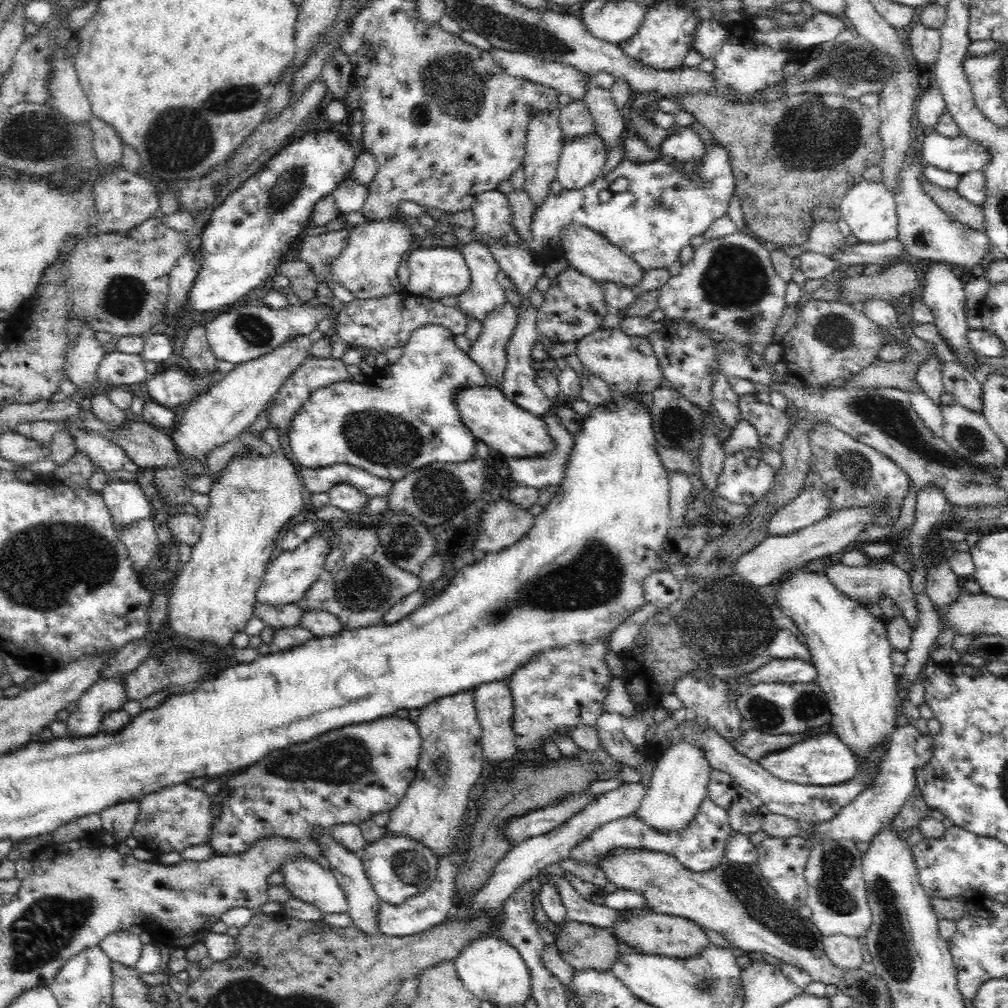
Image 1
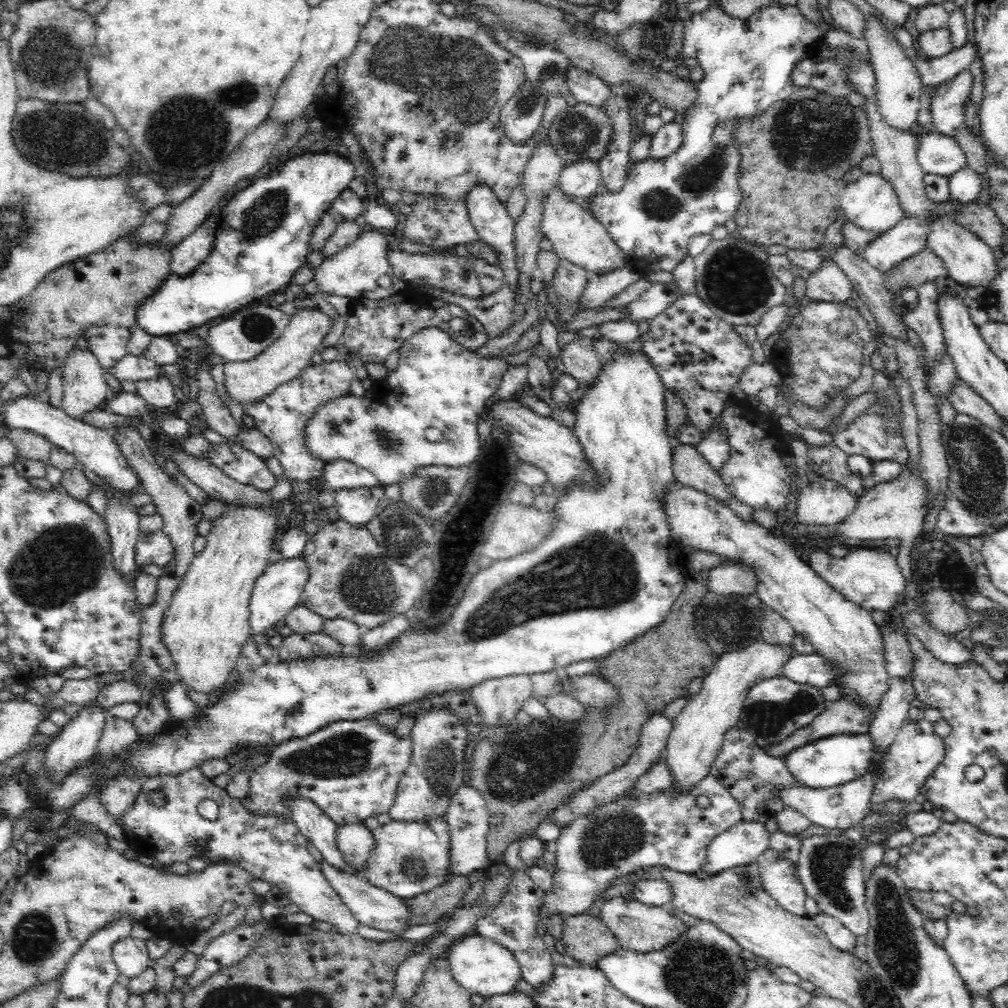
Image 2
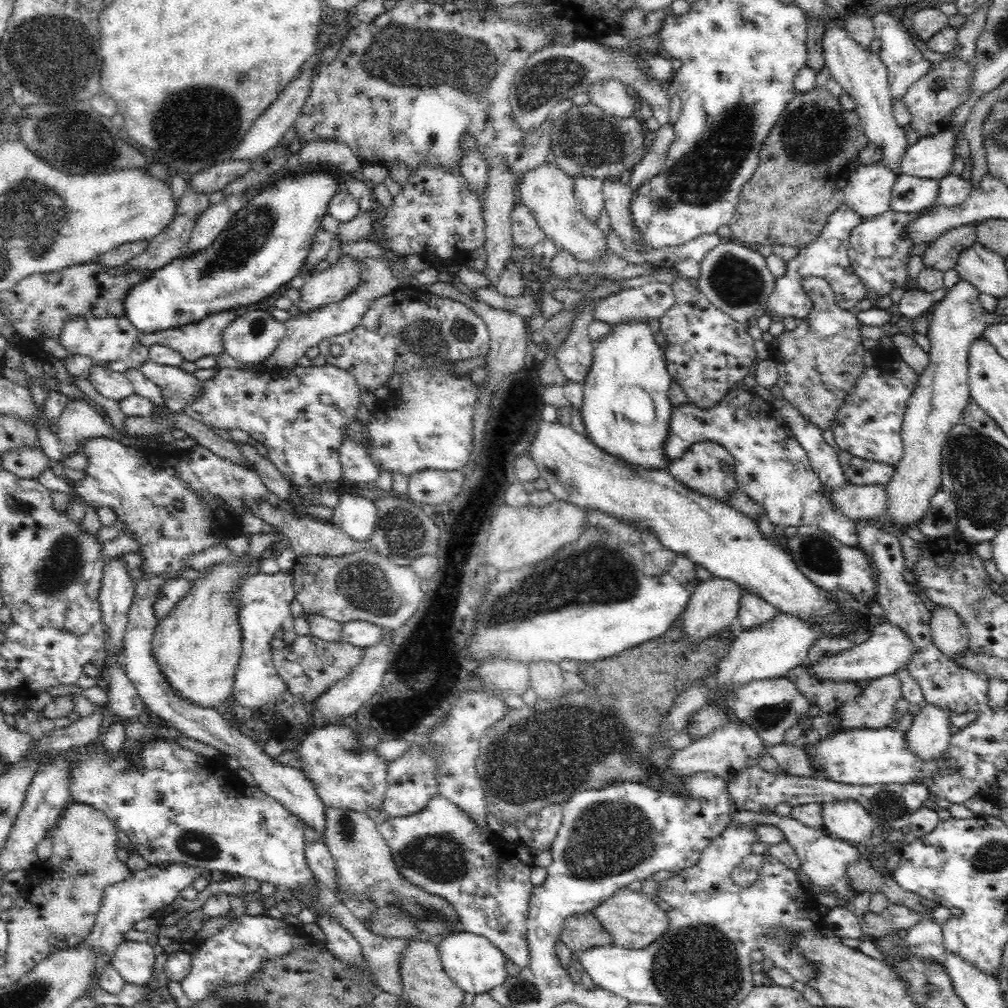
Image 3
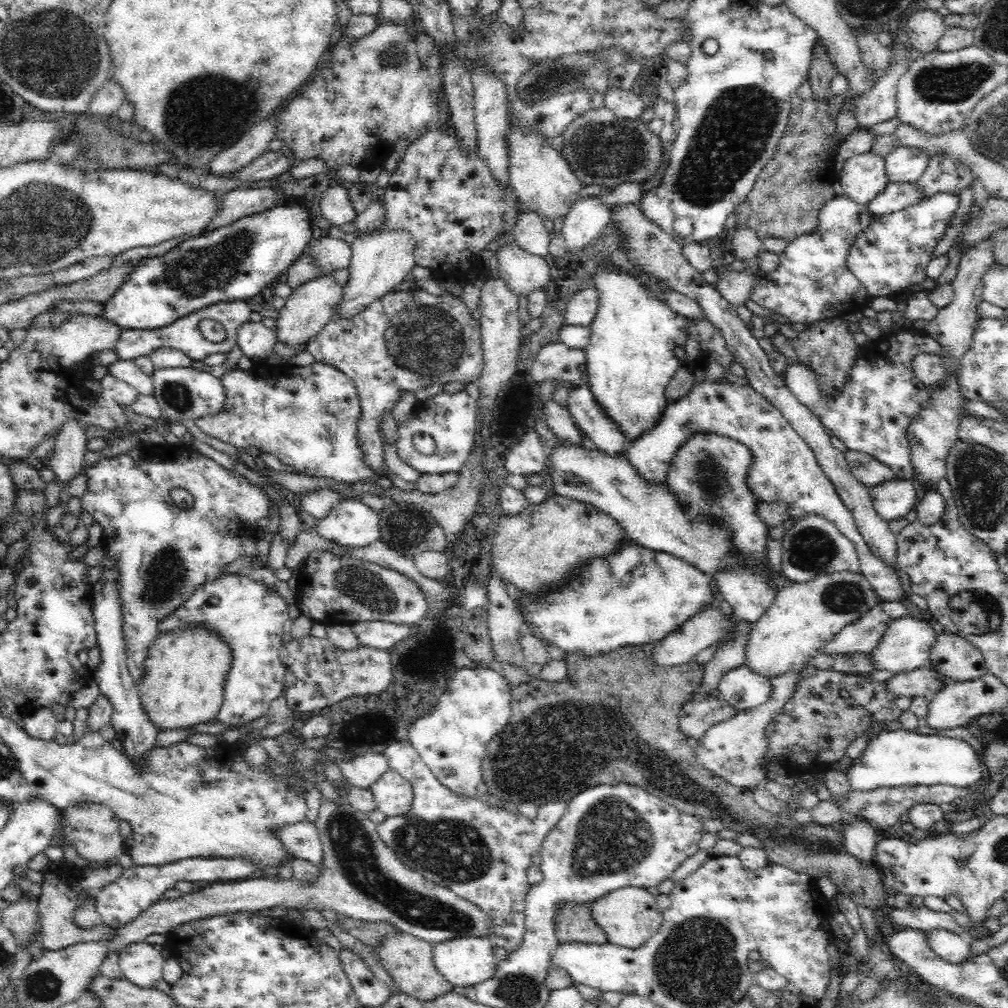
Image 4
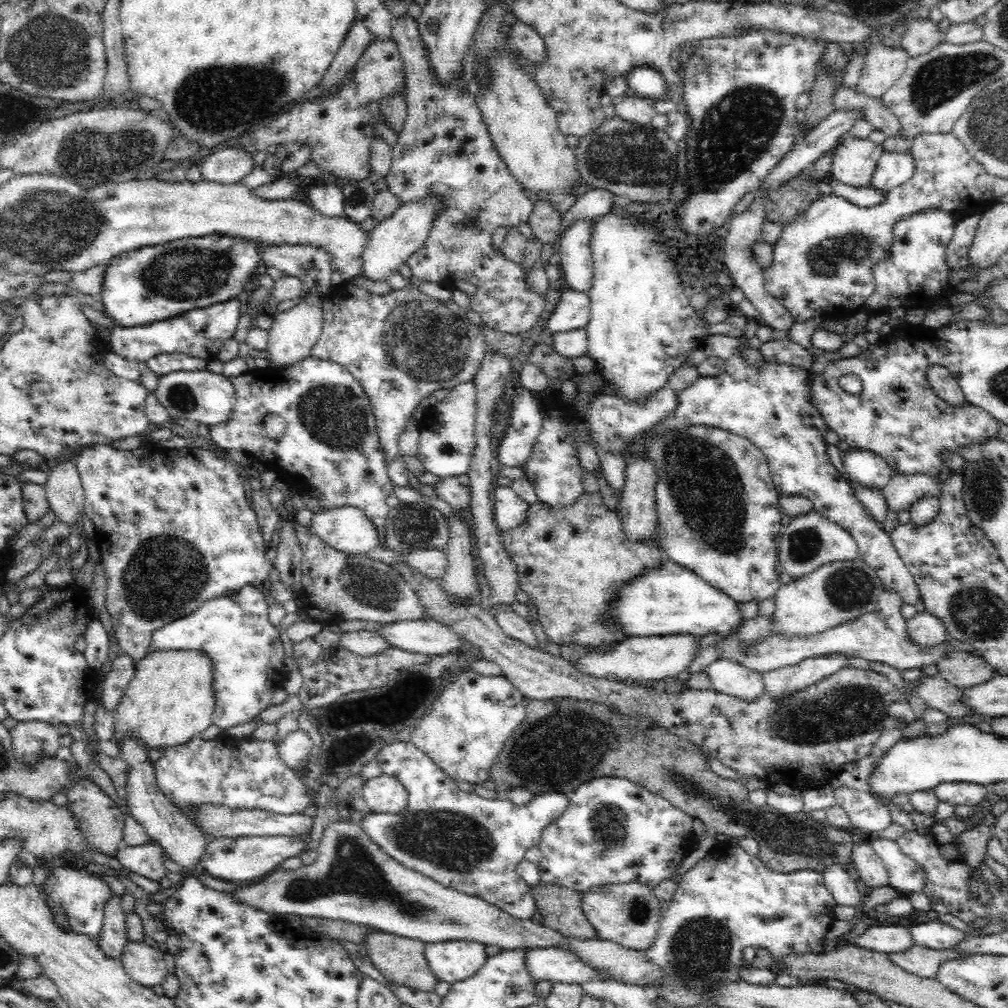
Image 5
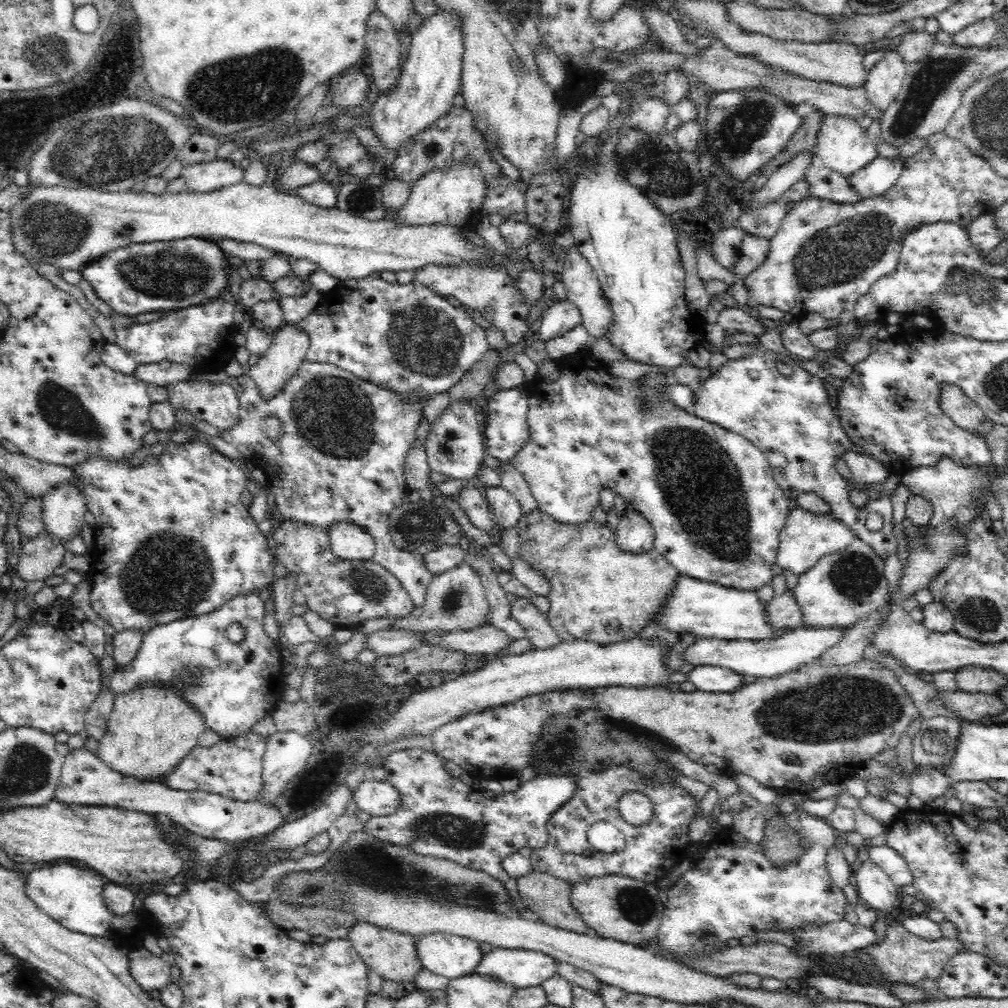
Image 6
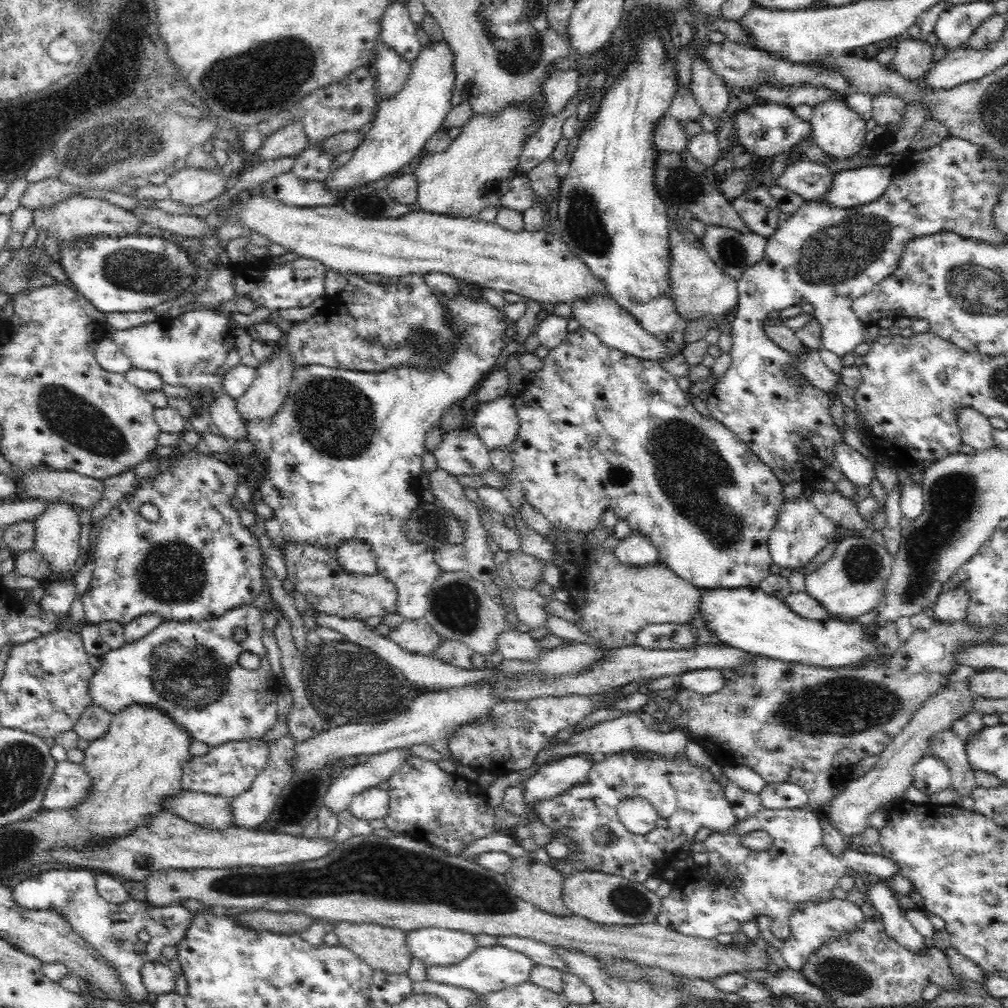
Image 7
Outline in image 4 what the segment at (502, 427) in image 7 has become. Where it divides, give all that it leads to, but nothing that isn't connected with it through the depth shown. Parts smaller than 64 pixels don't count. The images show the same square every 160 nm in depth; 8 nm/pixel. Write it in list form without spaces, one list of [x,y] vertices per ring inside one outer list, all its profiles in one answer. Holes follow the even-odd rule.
[[[534,428],[527,430],[510,452],[505,454],[506,470],[510,474],[529,476],[541,475],[547,456],[540,436]]]

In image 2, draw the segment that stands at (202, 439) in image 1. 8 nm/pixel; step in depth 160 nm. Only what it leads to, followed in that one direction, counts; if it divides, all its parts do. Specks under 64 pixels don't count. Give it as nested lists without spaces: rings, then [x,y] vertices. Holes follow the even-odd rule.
[[[318,306],[301,308],[295,314],[290,315],[288,324],[280,338],[256,359],[249,362],[225,363],[224,385],[228,396],[239,404],[248,404],[254,400],[262,400],[280,384],[299,376],[300,372],[311,364],[311,356],[318,351],[320,344],[326,338],[326,334],[332,330],[334,320],[336,318],[322,312]]]

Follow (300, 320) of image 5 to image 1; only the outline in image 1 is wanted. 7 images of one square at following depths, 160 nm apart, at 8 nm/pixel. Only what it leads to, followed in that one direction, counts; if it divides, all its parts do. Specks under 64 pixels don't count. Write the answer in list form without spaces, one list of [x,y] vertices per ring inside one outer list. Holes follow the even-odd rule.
[[[395,215],[388,219],[367,221],[362,225],[351,227],[347,238],[347,245],[342,252],[329,264],[329,280],[335,284],[339,284],[352,292],[352,294],[362,300],[370,300],[374,298],[382,298],[388,294],[397,293],[404,290],[404,286],[398,281],[398,266],[404,254],[410,250],[410,246],[414,242],[414,235],[410,226],[399,222],[398,216]]]

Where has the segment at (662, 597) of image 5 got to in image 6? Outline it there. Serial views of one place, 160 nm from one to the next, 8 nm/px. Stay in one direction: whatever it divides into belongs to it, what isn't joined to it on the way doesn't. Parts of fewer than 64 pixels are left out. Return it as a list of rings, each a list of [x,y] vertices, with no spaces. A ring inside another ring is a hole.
[[[680,575],[676,580],[676,590],[666,602],[665,612],[655,619],[654,624],[680,634],[692,632],[698,639],[751,640],[768,642],[790,632],[790,627],[779,631],[767,618],[766,603],[752,589],[728,588],[724,585],[694,580],[688,575]]]

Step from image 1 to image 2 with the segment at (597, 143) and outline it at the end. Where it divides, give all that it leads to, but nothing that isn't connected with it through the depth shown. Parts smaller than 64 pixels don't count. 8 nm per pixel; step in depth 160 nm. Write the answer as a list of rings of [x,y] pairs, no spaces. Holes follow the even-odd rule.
[[[576,162],[562,169],[558,185],[568,196],[576,196],[588,201],[596,195],[600,180],[598,162]]]

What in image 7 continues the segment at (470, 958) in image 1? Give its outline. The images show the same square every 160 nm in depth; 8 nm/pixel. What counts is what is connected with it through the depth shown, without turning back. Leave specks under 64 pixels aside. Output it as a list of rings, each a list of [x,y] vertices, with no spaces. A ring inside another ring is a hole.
[[[434,927],[408,931],[405,943],[412,958],[436,966],[456,964],[470,956],[478,947],[474,936],[467,932]]]

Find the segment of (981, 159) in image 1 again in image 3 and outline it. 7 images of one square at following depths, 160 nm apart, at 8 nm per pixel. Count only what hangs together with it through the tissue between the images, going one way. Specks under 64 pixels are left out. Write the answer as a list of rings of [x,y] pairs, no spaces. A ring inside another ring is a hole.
[[[962,126],[948,127],[944,132],[937,136],[920,137],[916,144],[909,145],[901,154],[899,161],[895,164],[897,174],[914,176],[916,178],[936,179],[946,176],[949,164],[956,158],[953,147],[958,134],[963,134]]]

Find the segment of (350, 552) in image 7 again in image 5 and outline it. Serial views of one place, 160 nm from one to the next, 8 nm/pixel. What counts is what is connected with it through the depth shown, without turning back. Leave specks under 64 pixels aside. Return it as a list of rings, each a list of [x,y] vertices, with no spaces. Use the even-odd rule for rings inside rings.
[[[351,506],[314,513],[310,527],[322,541],[347,555],[368,554],[379,545],[374,525]]]

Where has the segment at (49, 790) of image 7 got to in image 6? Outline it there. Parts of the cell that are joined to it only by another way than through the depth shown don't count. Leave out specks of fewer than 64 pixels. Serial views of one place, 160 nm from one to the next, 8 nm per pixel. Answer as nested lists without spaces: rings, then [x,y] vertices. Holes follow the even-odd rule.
[[[82,747],[72,749],[64,757],[59,783],[53,799],[64,804],[80,806],[111,806],[139,811],[174,821],[190,832],[204,838],[218,838],[229,842],[246,842],[260,835],[276,831],[282,824],[282,816],[276,809],[254,801],[240,801],[228,797],[197,791],[174,790],[158,782],[140,782],[110,770],[92,751]]]

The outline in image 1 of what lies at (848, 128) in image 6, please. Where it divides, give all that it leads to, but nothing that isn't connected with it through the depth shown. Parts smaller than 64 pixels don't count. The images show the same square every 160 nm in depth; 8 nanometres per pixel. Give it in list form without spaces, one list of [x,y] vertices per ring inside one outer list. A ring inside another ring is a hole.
[[[864,179],[853,184],[839,202],[841,218],[850,225],[853,236],[859,241],[877,243],[894,238],[898,231],[897,204],[892,191],[882,181]]]

